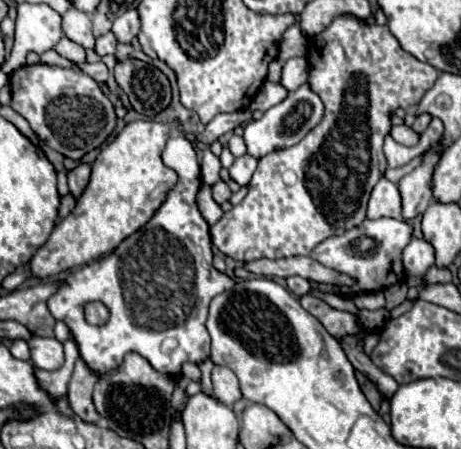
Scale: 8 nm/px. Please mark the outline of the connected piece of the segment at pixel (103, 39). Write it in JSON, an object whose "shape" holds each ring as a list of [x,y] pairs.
{"shape":[[[107,32],[107,34],[103,34],[103,36],[97,38],[97,42],[95,42],[95,52],[97,52],[99,56],[107,56],[107,54],[113,54],[113,52],[115,52],[115,46],[117,46],[115,36],[111,36],[111,32]]]}

